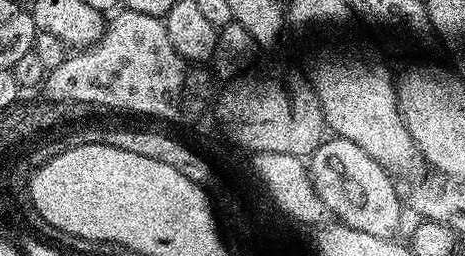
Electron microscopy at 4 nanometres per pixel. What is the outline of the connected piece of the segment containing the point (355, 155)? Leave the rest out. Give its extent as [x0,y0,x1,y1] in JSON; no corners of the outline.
[308,136,403,239]

